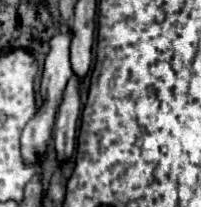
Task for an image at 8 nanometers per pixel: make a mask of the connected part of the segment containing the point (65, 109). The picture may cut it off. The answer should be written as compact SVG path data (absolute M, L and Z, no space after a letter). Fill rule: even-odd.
M74 74L64 88L54 126L54 142L60 162L66 162L74 152L78 114L80 114L80 78Z

